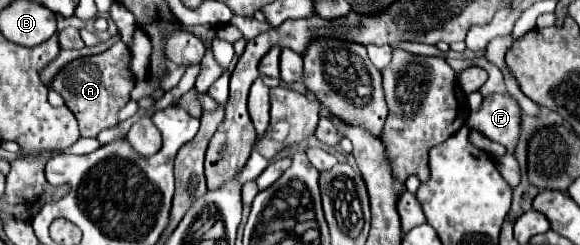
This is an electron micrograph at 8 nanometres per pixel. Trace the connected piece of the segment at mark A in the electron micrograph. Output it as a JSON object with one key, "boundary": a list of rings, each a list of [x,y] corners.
{"boundary":[[[119,40],[107,52],[69,62],[53,80],[51,88],[65,98],[65,104],[79,120],[81,136],[97,138],[101,130],[117,126],[117,112],[129,102],[129,92],[135,86],[135,78],[129,72],[127,62],[129,48]]]}

